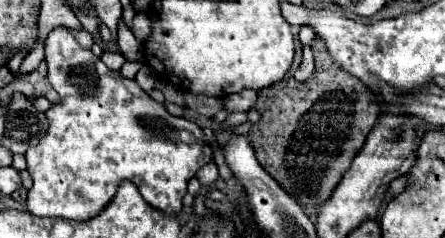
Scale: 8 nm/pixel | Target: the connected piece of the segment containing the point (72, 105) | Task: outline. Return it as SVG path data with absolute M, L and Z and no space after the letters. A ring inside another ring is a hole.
M64 26L52 30L46 38L46 62L48 80L52 88L60 94L62 102L54 104L48 116L48 134L38 146L26 152L28 172L34 180L28 192L26 206L34 216L70 218L84 222L94 218L102 208L114 198L118 186L128 180L136 184L142 198L152 204L152 208L174 216L182 210L182 196L186 194L186 184L196 172L212 160L212 148L202 132L202 128L184 118L170 116L166 108L154 102L134 80L124 78L120 72L106 68L106 64L92 54L92 50L80 48L72 32Z

